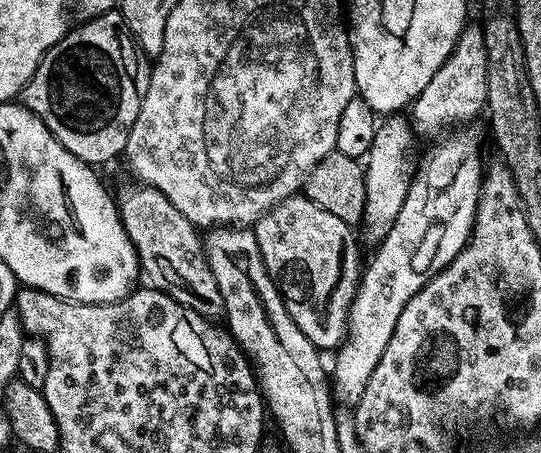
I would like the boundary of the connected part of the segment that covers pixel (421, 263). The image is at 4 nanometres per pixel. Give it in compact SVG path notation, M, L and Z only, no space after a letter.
M472 127L453 128L433 144L437 145L429 151L428 158L411 178L402 211L398 211L394 219L394 227L390 227L387 235L375 246L372 262L363 266L360 286L348 312L348 334L339 349L335 350L336 362L330 365L330 384L337 406L354 407L362 399L362 391L366 391L366 383L370 383L370 375L374 375L374 367L378 367L378 359L382 359L382 351L386 351L386 343L390 343L390 335L394 335L394 327L398 327L398 317L402 315L406 303L410 303L410 299L414 299L414 295L418 295L418 291L422 291L434 275L454 263L456 256L468 245L486 168L484 153L480 150L480 133L468 128Z

